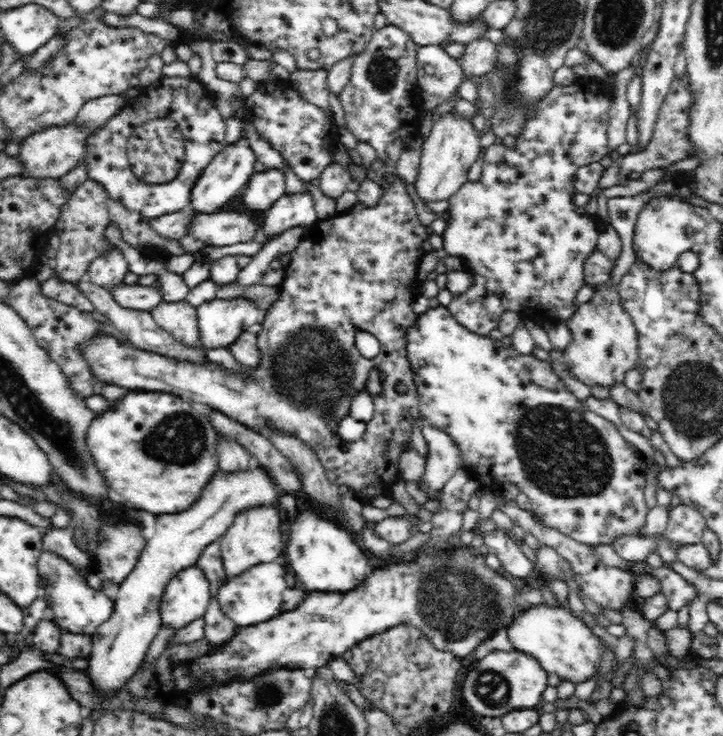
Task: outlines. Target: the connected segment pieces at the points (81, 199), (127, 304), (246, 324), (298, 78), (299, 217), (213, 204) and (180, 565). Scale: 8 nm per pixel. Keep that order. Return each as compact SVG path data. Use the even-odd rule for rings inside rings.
M86 179L72 193L68 202L62 206L60 216L55 223L54 233L60 237L60 250L55 257L57 271L66 283L78 283L93 264L94 258L103 257L113 249L111 243L105 237L105 231L109 224L118 224L122 231L124 242L138 249L144 258L152 259L152 262L160 262L168 252L173 256L194 256L194 262L204 262L208 254L204 250L192 250L192 246L184 246L184 238L168 240L150 229L152 219L143 212L132 211L130 207L124 207L122 203L112 200L104 187L99 182ZM158 244L158 246L148 246Z
M122 282L120 285L115 285L110 293L120 306L132 310L150 312L155 306L164 302L162 290L157 290L153 286L126 285Z
M215 298L206 301L197 307L199 335L202 339L200 343L206 351L217 348L228 349L252 324L260 322L260 316L263 314L264 312L260 312L251 300L245 298L232 298L232 300Z
M327 69L294 70L290 72L288 81L300 96L309 103L319 106L324 112L330 112L330 94L327 83Z
M309 192L301 195L285 193L264 214L264 234L270 241L298 225L310 226L316 222L316 218L314 202Z
M241 136L234 143L228 143L222 150L209 162L209 165L203 170L199 176L199 180L195 182L194 188L191 190L191 208L196 213L216 213L221 211L223 206L235 196L237 196L252 176L254 164L257 158L253 153L251 143Z
M255 463L244 472L229 474L218 470L210 480L212 484L203 490L200 500L179 513L157 516L156 528L147 539L136 566L125 576L124 582L117 586L113 613L90 635L92 646L86 658L87 675L94 687L100 688L102 697L110 697L117 692L116 688L125 687L142 664L153 638L162 628L157 608L170 579L179 570L196 565L202 550L219 540L239 512L261 504L276 504L281 493L277 492L275 484L270 484L266 473Z

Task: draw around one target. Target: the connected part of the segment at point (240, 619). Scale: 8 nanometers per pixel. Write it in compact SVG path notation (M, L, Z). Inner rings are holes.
M283 560L253 566L236 578L230 578L219 587L215 598L222 612L230 617L237 626L254 626L266 622L279 614L283 604L283 592L286 585L287 566Z

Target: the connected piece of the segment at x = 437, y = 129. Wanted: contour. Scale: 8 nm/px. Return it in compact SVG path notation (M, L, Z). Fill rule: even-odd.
M446 114L438 122L434 122L429 136L423 142L418 176L413 182L424 205L448 201L448 194L460 190L460 186L468 182L468 170L478 158L478 144L478 136L470 122L456 118L452 114Z

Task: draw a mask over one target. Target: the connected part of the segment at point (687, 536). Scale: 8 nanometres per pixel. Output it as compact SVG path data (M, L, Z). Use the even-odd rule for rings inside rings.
M680 503L676 507L670 507L668 524L666 524L666 530L662 534L670 541L682 545L700 544L706 529L706 521L701 516L700 511Z

